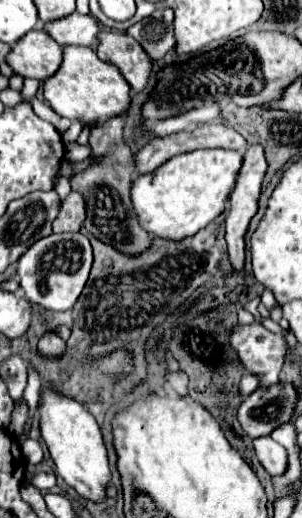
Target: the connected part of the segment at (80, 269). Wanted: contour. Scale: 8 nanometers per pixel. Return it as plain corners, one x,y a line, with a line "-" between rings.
52,234
32,244
18,260
20,286
26,292
28,302
44,306
46,310
66,312
72,310
82,288
86,286
92,268
92,246
84,234

